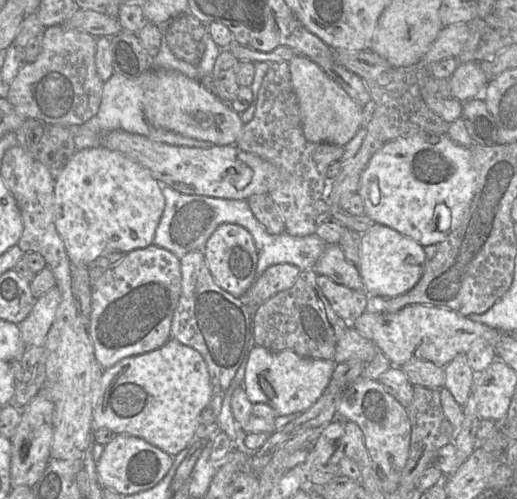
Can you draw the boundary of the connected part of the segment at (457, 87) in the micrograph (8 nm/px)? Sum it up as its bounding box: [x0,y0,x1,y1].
[449,62,488,103]

